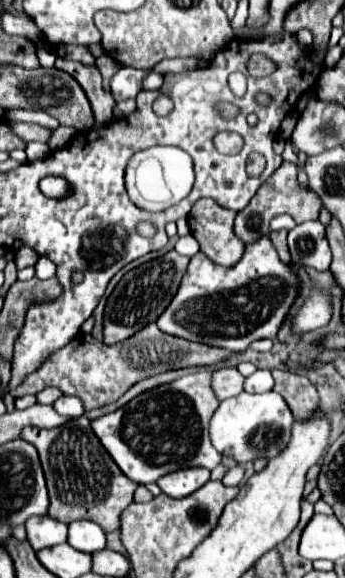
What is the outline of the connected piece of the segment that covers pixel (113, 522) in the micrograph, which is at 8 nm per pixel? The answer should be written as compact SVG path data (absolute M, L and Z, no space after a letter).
M85 416L69 420L69 424L53 430L25 428L25 432L21 432L21 438L31 442L41 456L51 502L47 516L65 524L75 520L93 520L105 532L119 528L121 512L133 502L137 484L119 470L119 466L93 434Z

